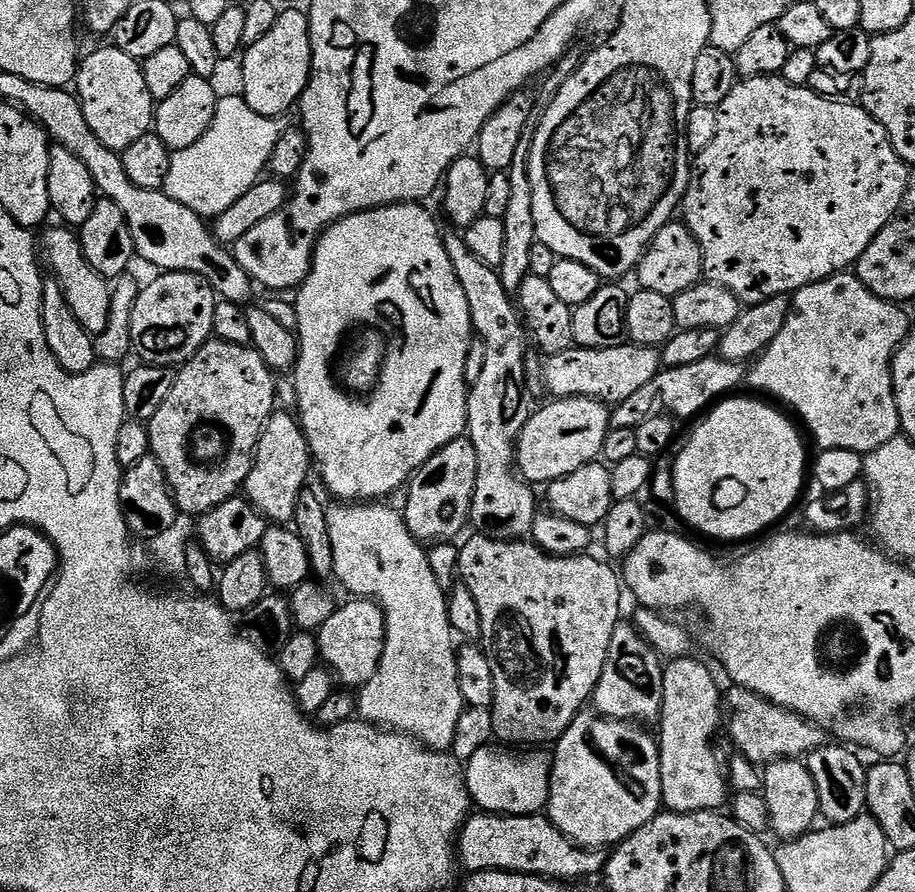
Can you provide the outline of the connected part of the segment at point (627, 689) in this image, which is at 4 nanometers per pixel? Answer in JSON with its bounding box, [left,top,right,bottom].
[591,623,664,721]

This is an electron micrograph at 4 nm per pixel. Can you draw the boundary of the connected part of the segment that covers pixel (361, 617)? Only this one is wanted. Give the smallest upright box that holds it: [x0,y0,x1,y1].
[318,598,386,690]

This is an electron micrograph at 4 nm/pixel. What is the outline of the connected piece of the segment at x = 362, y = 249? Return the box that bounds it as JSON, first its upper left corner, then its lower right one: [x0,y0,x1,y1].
[294,202,474,502]

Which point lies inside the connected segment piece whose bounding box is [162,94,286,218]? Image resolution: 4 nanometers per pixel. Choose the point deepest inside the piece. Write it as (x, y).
(210, 176)

